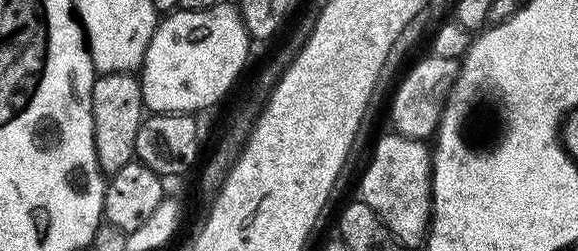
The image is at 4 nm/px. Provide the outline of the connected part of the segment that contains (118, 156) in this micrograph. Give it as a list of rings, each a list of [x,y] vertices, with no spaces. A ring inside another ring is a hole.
[[[98,73],[91,88],[91,116],[95,124],[97,162],[106,175],[119,172],[123,164],[134,161],[133,145],[139,136],[141,119],[146,117],[145,101],[141,98],[141,83],[136,73]]]

